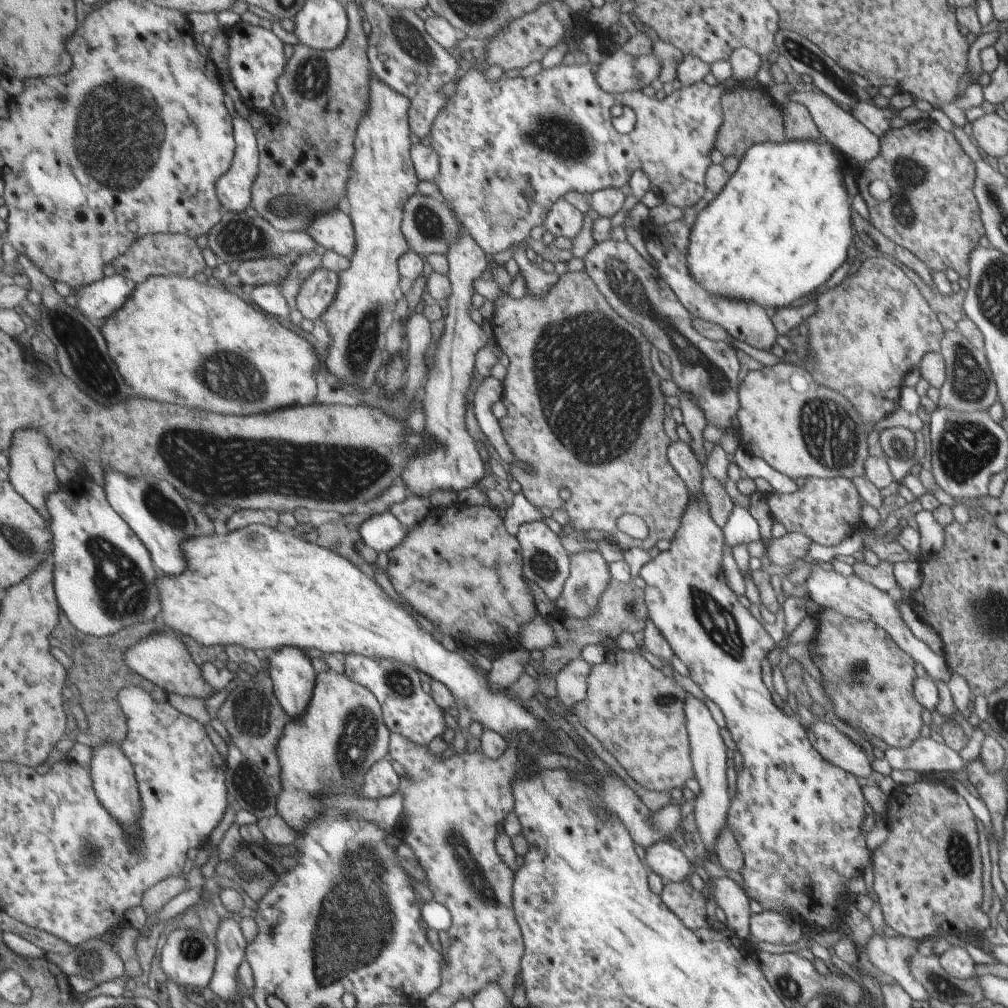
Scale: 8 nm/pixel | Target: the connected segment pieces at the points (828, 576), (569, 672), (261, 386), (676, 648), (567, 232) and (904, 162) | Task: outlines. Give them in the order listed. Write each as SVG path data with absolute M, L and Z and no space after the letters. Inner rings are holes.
M809 561L809 564L809 575L804 583L810 600L821 608L829 608L829 610L833 610L833 612L837 612L837 614L842 614L842 616L847 616L847 618L854 618L859 621L870 621L878 625L893 638L894 644L899 649L902 649L903 652L914 659L916 664L921 664L926 675L928 675L931 680L945 683L949 681L951 673L945 666L944 658L931 652L923 642L920 642L911 634L905 622L901 620L899 612L897 612L895 600L889 598L887 592L881 592L881 590L875 589L871 584L859 580L857 576L851 575L845 577L834 572L833 569L830 571L823 570L818 562Z
M581 658L567 662L566 668L555 676L556 697L569 710L585 698L587 691L587 674L590 665Z
M154 275L147 278L145 282L138 284L131 298L126 302L121 310L117 310L105 324L103 324L103 337L105 338L110 358L115 360L119 366L119 372L123 374L125 382L133 388L133 392L137 396L145 396L151 400L159 400L159 402L167 402L167 404L181 404L181 406L189 406L189 408L203 408L209 412L219 412L219 414L241 414L241 416L249 416L249 414L259 414L259 412L271 412L271 410L279 410L279 408L287 408L287 406L307 406L313 402L315 394L317 394L317 384L315 384L315 370L317 370L317 356L313 346L299 334L295 334L291 330L283 326L282 320L263 314L261 310L257 310L255 305L247 304L225 289L225 287L215 288L209 284L201 284L193 277L185 277L175 275Z
M703 495L697 496L697 498L691 498L689 497L688 504L685 508L685 511L683 512L683 515L681 516L681 521L679 524L679 528L675 532L673 539L670 541L669 548L665 550L664 552L659 552L655 558L652 558L645 564L644 566L641 566L641 569L639 570L638 576L643 580L645 583L645 586L643 586L643 593L645 594L645 604L647 606L647 613L650 614L651 623L655 628L657 628L657 631L659 634L661 634L661 637L667 642L667 645L669 648L671 648L671 651L673 652L673 655L677 656L683 664L685 664L685 667L687 668L687 671L689 672L688 677L699 687L699 690L705 695L705 699L711 700L713 704L717 705L717 708L723 713L723 718L725 719L725 727L729 731L729 734L731 735L731 739L733 739L733 742L735 743L735 747L739 751L739 754L741 755L741 764L737 771L735 771L736 774L736 780L735 780L735 794L733 799L730 801L730 809L726 813L726 825L729 830L731 830L731 834L733 834L733 838L735 838L735 842L737 842L737 846L739 846L739 850L741 852L741 858L743 862L743 866L741 866L741 870L739 870L739 874L742 877L743 880L743 892L745 896L747 896L748 900L752 902L753 906L760 905L763 911L769 910L769 912L777 912L779 914L785 914L785 916L792 916L794 917L803 927L807 928L822 928L825 931L833 931L833 928L835 926L840 926L844 922L845 912L848 912L848 905L853 905L852 901L850 901L850 894L855 893L849 893L846 890L846 887L848 886L848 882L851 879L857 878L859 876L862 877L864 872L867 872L867 865L872 865L872 872L873 872L873 850L871 848L867 848L867 840L865 840L866 834L868 835L869 832L863 833L860 831L860 828L863 828L863 820L867 820L867 814L870 812L868 803L867 803L867 796L863 796L863 790L865 788L863 787L863 780L859 780L857 776L852 776L849 772L845 772L845 770L842 770L841 768L838 768L837 766L834 766L831 764L831 762L827 762L823 756L818 752L817 749L814 748L813 744L809 744L807 742L807 738L809 736L805 736L803 734L803 728L797 724L797 720L793 720L793 718L787 718L781 710L777 710L775 708L775 704L771 702L771 696L769 696L769 692L767 692L767 688L763 686L763 682L761 682L761 660L766 657L766 655L770 651L774 651L774 648L776 645L773 643L774 640L771 639L771 633L765 632L764 626L756 620L756 618L753 618L751 614L748 612L747 609L743 608L741 604L739 604L736 595L727 588L727 584L725 582L724 574L722 573L722 567L721 567L721 550L723 550L723 540L724 537L722 536L722 531L719 527L717 527L713 520L711 520L711 516L709 516L709 504L705 502L705 498L703 498Z
M559 199L554 207L547 212L546 219L543 220L543 230L557 238L567 238L576 240L581 230L583 215L577 208L574 208L563 199Z
M929 118L905 124L903 128L895 128L889 130L887 134L883 134L881 138L878 138L878 144L879 153L877 156L875 156L875 158L873 158L870 162L863 164L862 167L854 171L856 178L855 188L857 189L857 194L861 196L865 202L865 205L867 205L870 224L875 228L875 230L877 230L877 232L879 232L882 236L885 236L887 240L891 240L893 244L897 244L900 247L903 247L912 256L915 256L919 262L923 262L923 264L925 264L925 266L927 266L931 272L943 272L950 269L957 273L960 278L967 279L970 272L970 256L973 254L977 240L983 236L983 228L981 228L982 220L979 216L978 202L975 200L974 192L971 192L971 188L974 188L975 179L975 172L973 172L973 162L971 162L971 160L969 160L969 158L963 154L963 150L961 150L961 148L959 148L959 144L955 142L953 134L949 134L949 132L946 132L945 129L942 129L939 125L935 124L935 122ZM873 180L881 180L881 182L884 182L887 185L887 188L889 188L891 195L889 196L888 200L885 200L885 202L874 200L869 195L867 186L869 186Z

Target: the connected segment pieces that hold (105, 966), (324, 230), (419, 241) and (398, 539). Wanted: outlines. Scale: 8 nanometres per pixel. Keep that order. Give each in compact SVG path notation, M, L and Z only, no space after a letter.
M100 937L95 939L84 941L80 943L75 950L68 955L61 955L58 953L48 953L47 959L52 963L55 963L63 973L67 976L80 976L88 978L96 982L96 984L103 984L103 982L109 982L109 980L117 980L121 976L125 976L125 966L119 954L115 951L116 946L111 946L108 942L100 940Z
M343 209L325 210L311 222L307 232L327 251L335 251L349 260L355 254L355 228L350 214Z
M415 194L405 204L405 211L402 213L400 234L410 250L419 257L426 257L429 254L446 255L449 244L459 238L459 222L450 205L438 194L434 196L423 196Z
M385 511L381 514L373 514L370 519L364 521L359 526L358 532L365 545L376 553L386 553L405 540L409 527L403 526L397 518Z

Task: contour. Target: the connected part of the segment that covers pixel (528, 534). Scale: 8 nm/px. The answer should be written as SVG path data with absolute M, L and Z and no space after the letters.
M534 521L521 524L515 538L521 546L525 578L540 588L549 600L555 601L569 575L568 554L563 549L564 546L560 544L558 536L551 532L543 522Z

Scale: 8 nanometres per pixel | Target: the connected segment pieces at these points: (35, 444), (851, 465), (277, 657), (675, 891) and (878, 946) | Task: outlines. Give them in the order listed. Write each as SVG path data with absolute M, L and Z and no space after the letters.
M25 428L21 430L14 436L14 443L9 450L9 467L7 472L9 473L9 479L11 484L35 507L39 509L39 512L50 520L52 524L52 519L50 518L50 512L48 511L46 505L46 496L50 495L52 492L58 491L61 487L59 478L57 478L57 472L55 472L55 464L61 461L60 454L51 446L49 438L45 434L41 434L39 430L35 428Z
M776 363L774 366L751 370L745 374L739 384L739 409L736 413L738 428L738 444L749 455L759 458L773 470L791 478L836 479L847 478L855 480L865 472L867 452L867 431L862 414L855 408L853 402L841 396L835 390L829 390L815 382L814 376L803 367Z
M283 646L269 655L269 676L272 679L277 700L285 710L291 723L299 723L301 716L307 712L314 696L315 682L318 674L313 668L309 654L295 646Z
M687 879L683 882L664 882L661 890L663 904L675 914L675 917L687 929L705 928L705 898L693 890Z
M874 934L867 940L863 952L873 968L891 976L911 1001L928 1000L925 990L909 972L909 958L917 953L918 941L905 936L879 936Z

